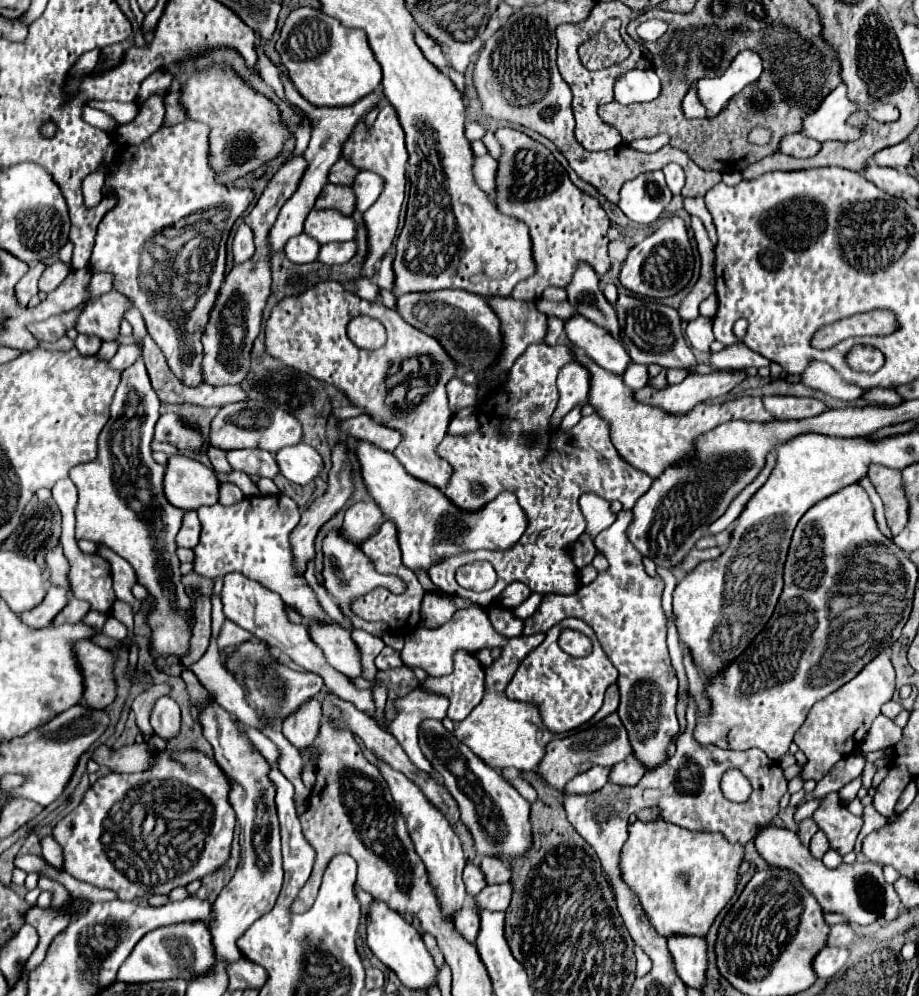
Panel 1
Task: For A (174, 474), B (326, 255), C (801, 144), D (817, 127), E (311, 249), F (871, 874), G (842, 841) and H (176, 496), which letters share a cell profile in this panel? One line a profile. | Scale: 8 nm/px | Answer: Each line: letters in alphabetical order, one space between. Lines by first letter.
A H
B
C
D
E
F
G

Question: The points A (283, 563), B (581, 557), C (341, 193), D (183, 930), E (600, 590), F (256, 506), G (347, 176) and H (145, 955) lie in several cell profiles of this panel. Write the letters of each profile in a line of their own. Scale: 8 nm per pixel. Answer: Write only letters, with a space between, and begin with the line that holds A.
A F
B
C
D H
E
G

